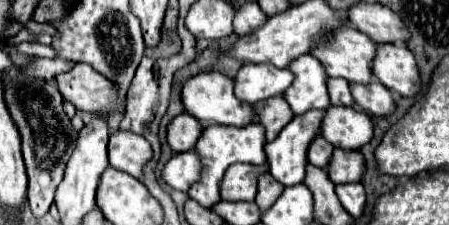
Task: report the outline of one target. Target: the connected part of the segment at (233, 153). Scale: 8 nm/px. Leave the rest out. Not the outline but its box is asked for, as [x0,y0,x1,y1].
[189,123,267,207]

